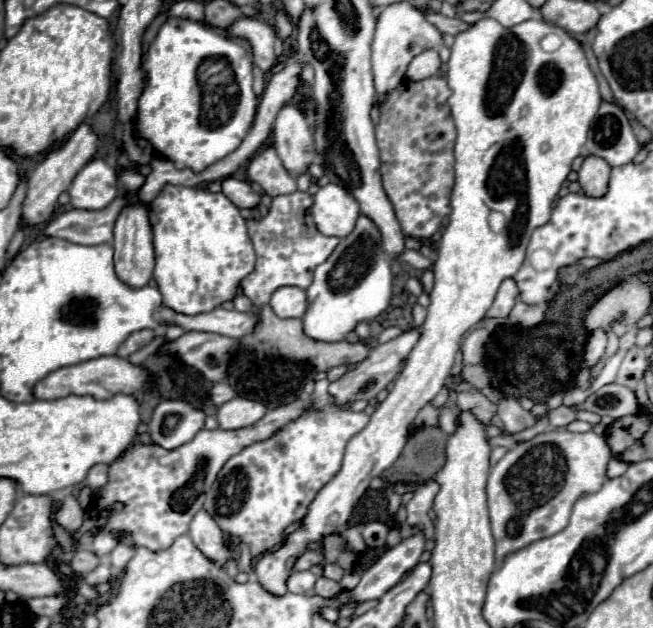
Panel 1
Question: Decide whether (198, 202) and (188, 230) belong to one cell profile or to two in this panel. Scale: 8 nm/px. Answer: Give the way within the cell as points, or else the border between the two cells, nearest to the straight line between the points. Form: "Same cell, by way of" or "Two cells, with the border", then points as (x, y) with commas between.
Same cell, by way of (191, 205), (188, 218), (183, 227)

